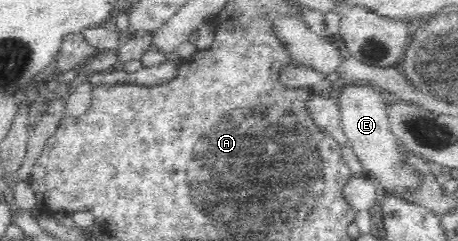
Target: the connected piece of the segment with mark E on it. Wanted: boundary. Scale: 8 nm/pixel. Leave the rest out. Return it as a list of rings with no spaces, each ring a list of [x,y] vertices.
[[[348,82],[337,99],[343,133],[367,176],[380,183],[387,194],[406,199],[407,189],[419,185],[418,177],[402,161],[402,152],[391,133],[380,90],[371,83]]]

